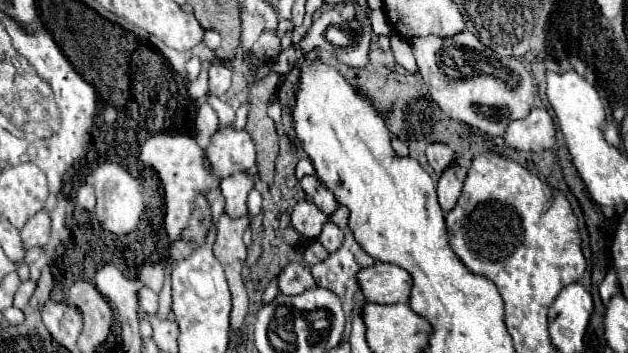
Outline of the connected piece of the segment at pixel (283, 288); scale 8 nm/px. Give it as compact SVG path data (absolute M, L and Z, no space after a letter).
M290 263L288 267L284 267L282 275L278 277L278 293L282 295L300 295L312 287L314 281L310 271L300 263Z

